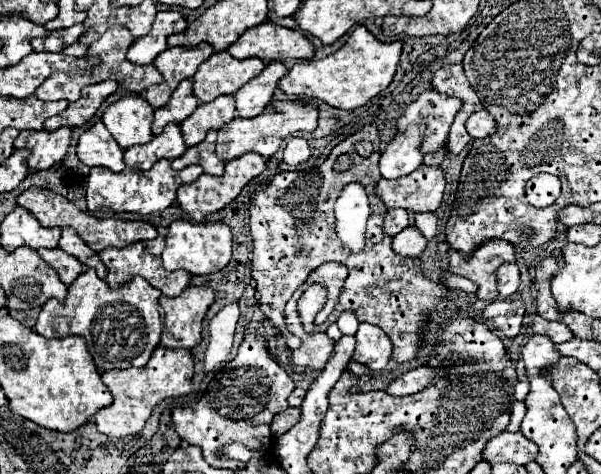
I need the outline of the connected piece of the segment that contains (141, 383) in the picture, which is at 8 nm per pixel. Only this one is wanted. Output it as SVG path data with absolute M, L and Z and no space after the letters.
M159 345L145 367L131 367L125 371L111 369L105 371L101 377L109 391L113 393L115 401L111 407L105 407L101 409L101 413L95 415L95 423L99 431L109 437L127 437L137 435L145 427L157 403L161 403L167 397L183 397L191 393L193 359L187 349L165 349Z

